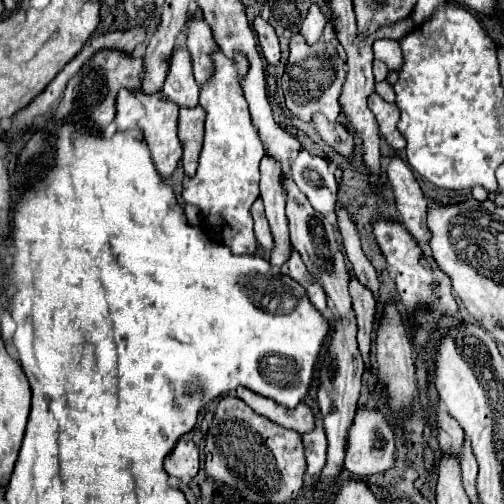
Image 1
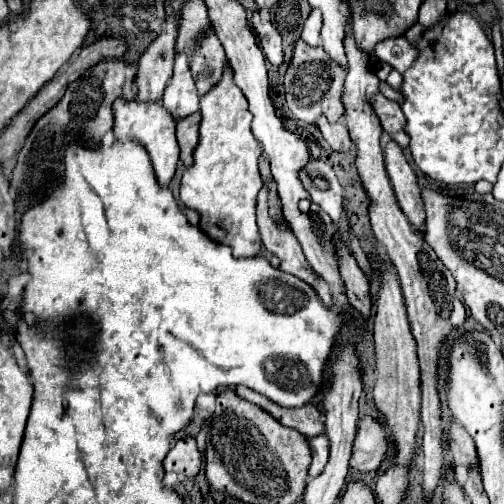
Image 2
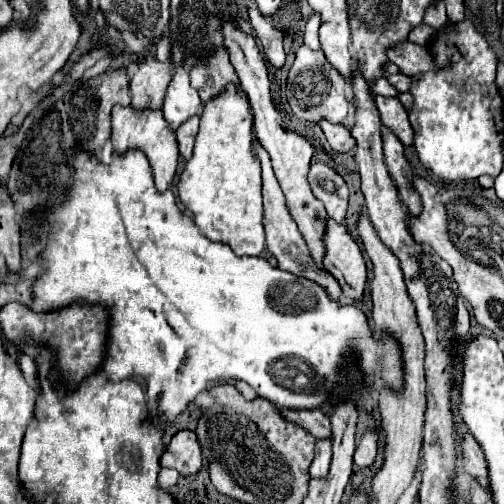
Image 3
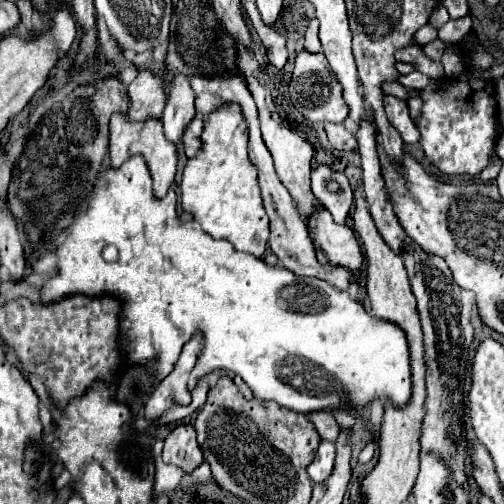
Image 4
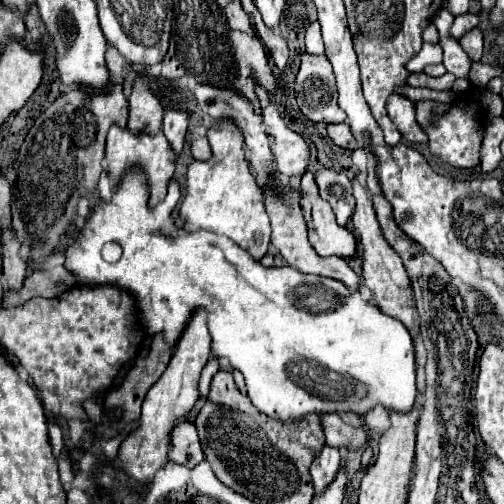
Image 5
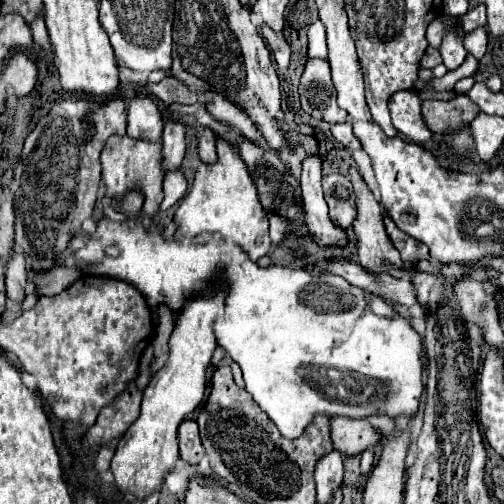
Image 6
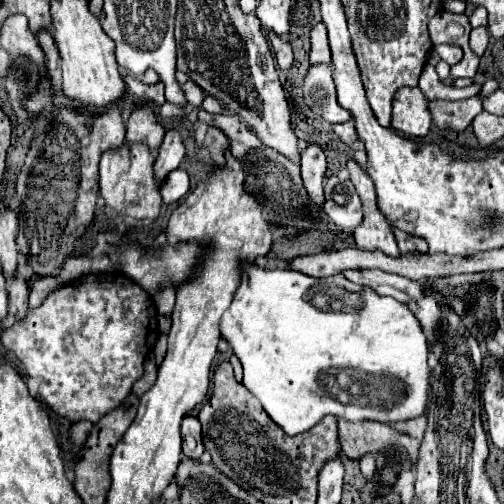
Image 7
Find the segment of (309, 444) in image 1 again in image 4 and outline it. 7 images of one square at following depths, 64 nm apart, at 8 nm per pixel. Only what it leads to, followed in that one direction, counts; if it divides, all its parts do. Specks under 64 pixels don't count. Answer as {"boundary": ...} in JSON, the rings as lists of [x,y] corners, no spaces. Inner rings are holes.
{"boundary":[[[322,440],[322,442],[320,442],[320,448],[318,448],[318,452],[316,452],[316,458],[314,458],[314,462],[308,466],[308,474],[310,474],[310,478],[312,478],[314,482],[328,480],[328,476],[332,474],[334,456],[336,456],[334,442]]]}

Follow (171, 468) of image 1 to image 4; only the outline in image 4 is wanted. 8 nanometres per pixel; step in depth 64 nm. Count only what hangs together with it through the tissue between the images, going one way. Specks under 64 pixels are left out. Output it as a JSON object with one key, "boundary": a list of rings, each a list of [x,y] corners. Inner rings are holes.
{"boundary":[[[192,426],[174,428],[164,440],[162,460],[182,468],[186,474],[194,472],[202,462],[202,450],[196,442],[196,432]]]}

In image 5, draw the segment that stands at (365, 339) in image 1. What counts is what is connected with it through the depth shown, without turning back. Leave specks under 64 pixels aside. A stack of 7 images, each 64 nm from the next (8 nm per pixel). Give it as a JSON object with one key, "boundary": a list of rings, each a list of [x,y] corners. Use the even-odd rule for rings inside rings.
{"boundary":[[[306,172],[302,180],[302,196],[300,206],[308,224],[310,244],[320,258],[338,256],[338,258],[354,258],[356,256],[356,236],[346,226],[338,226],[330,206],[320,200],[316,192],[314,174]]]}

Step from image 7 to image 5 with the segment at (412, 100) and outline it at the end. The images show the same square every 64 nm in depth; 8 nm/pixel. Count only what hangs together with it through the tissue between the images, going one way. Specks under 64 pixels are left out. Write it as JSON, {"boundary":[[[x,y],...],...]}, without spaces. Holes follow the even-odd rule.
{"boundary":[[[390,94],[388,102],[386,102],[386,110],[390,120],[394,122],[394,126],[400,130],[402,138],[416,144],[416,142],[426,142],[424,130],[418,126],[416,116],[414,116],[414,102],[410,102],[404,96],[398,94]]]}

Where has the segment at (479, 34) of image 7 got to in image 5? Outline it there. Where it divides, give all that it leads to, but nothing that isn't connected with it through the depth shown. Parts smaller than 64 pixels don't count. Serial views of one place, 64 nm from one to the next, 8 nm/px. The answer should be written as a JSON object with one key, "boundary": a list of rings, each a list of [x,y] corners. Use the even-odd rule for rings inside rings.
{"boundary":[[[478,28],[464,34],[458,42],[464,48],[464,52],[470,56],[470,60],[474,60],[474,62],[480,60],[480,56],[482,56],[482,32]]]}

